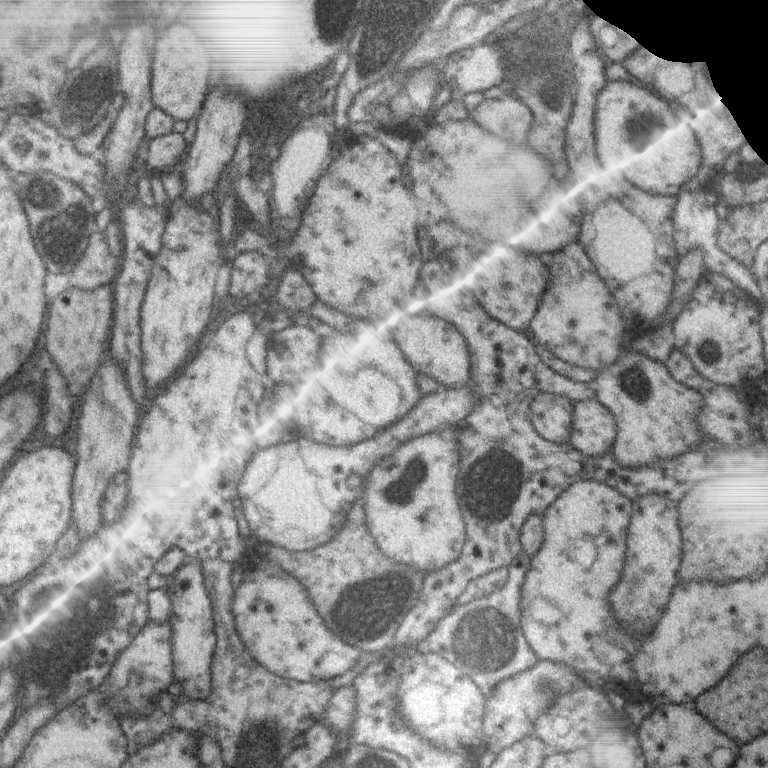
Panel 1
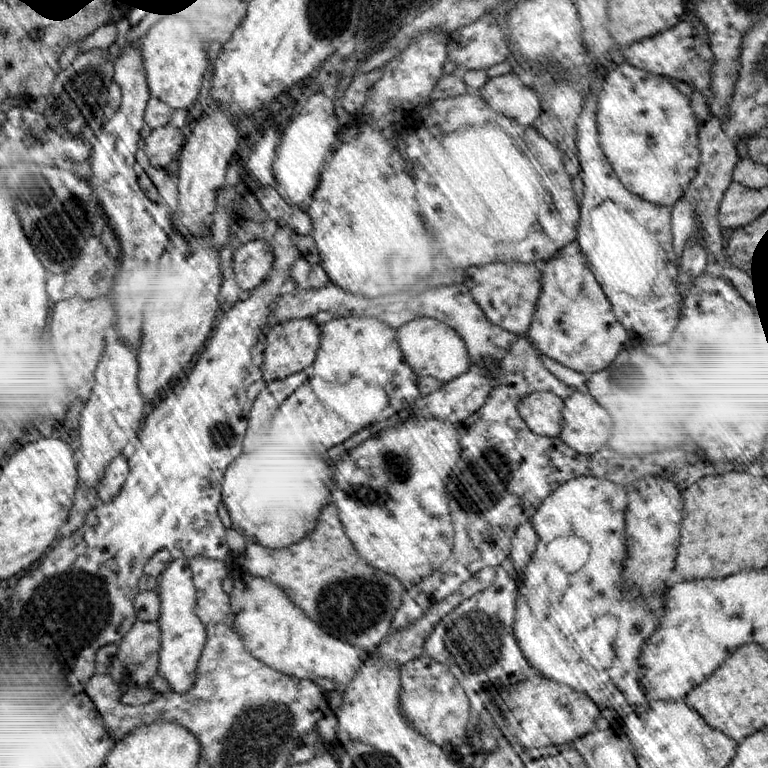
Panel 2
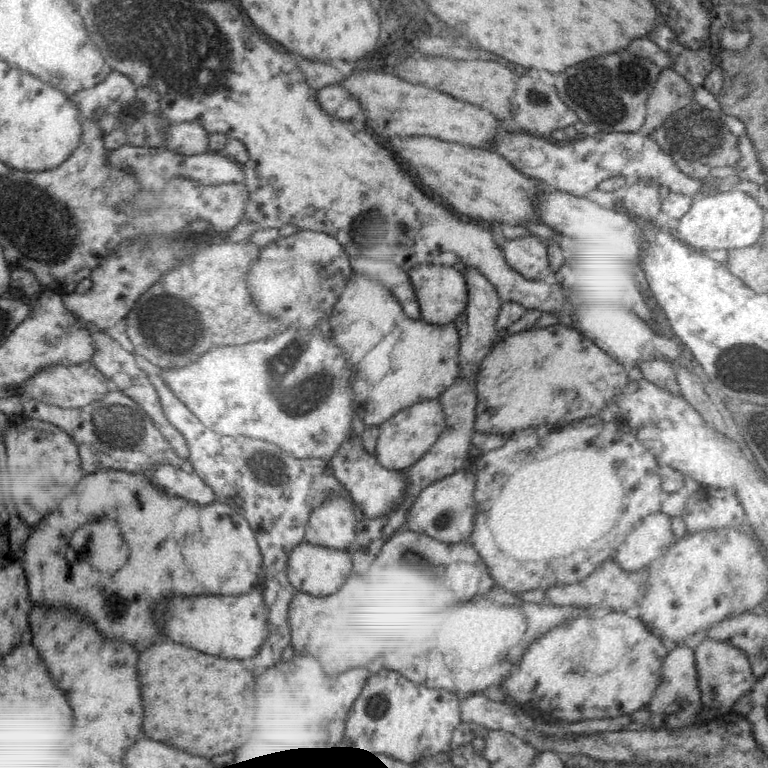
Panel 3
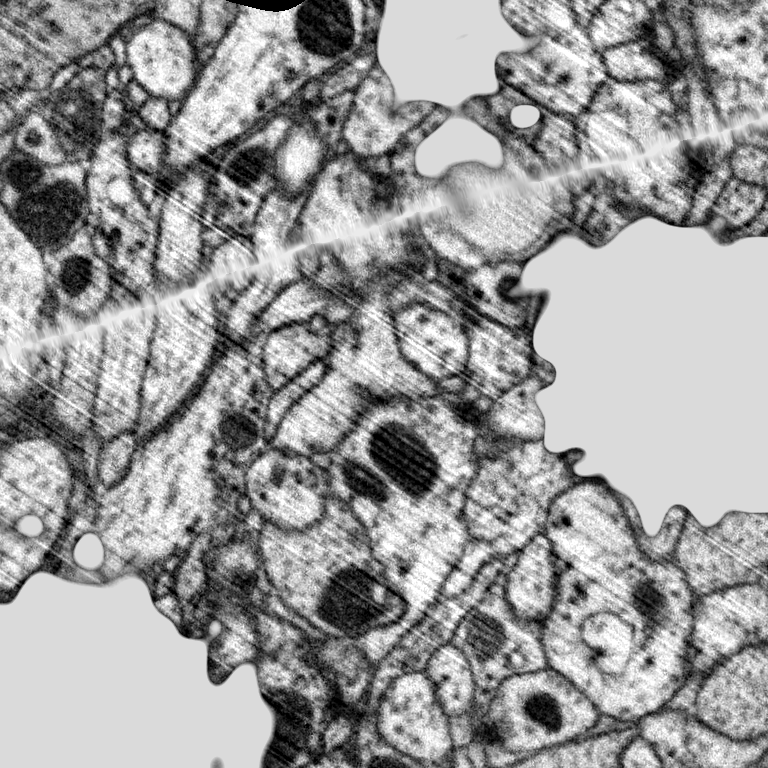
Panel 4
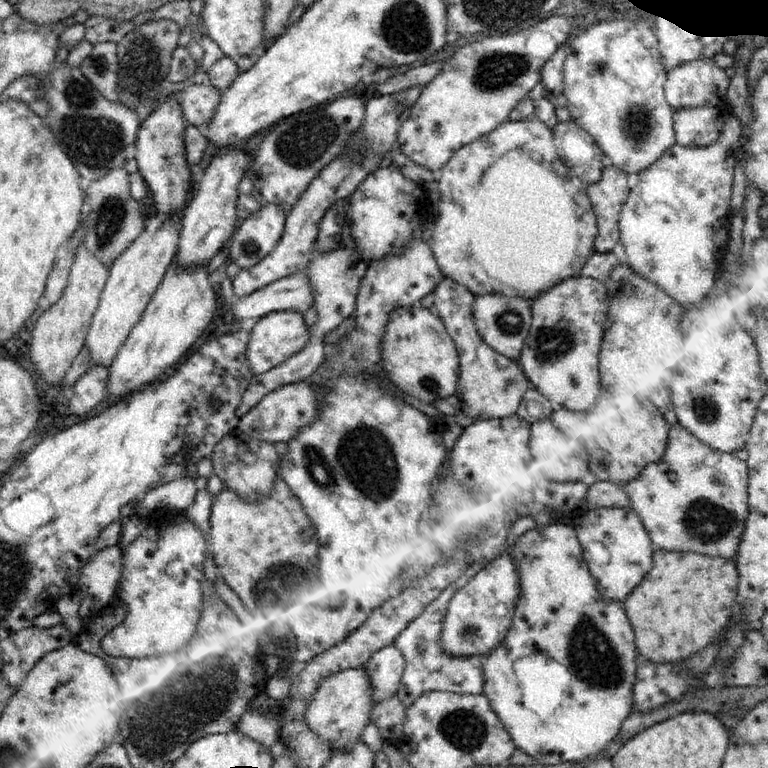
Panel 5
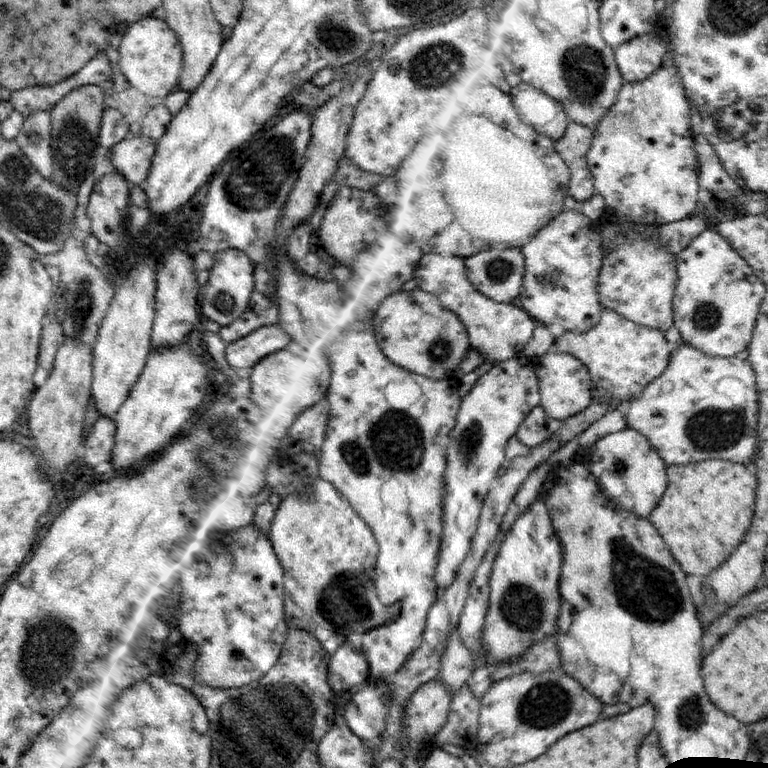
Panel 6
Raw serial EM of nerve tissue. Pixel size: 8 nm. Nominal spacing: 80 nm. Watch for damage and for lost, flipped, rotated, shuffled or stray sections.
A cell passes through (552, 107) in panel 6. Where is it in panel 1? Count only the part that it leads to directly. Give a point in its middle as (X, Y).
(508, 119)

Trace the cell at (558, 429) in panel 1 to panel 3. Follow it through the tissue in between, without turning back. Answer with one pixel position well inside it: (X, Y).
(333, 524)

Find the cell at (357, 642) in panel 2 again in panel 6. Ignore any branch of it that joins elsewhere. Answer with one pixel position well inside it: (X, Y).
(330, 562)

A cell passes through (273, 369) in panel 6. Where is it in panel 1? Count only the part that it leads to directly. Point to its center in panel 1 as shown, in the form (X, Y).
(292, 353)

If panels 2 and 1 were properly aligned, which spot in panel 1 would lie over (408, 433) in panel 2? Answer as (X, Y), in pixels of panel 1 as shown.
(421, 431)

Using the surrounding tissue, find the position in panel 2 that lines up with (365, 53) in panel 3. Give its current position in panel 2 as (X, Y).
(62, 448)

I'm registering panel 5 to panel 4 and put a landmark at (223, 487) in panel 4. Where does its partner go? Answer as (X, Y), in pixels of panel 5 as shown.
(188, 453)

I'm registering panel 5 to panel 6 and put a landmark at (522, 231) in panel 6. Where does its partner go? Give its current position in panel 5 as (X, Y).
(536, 281)

